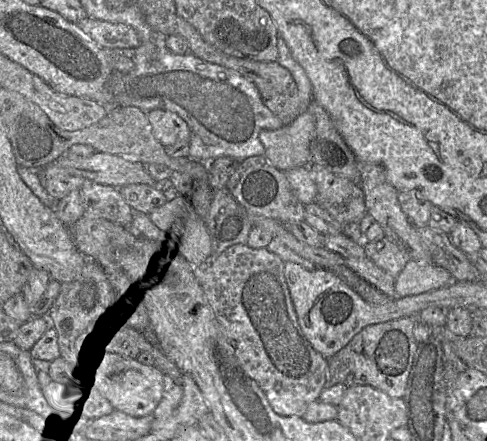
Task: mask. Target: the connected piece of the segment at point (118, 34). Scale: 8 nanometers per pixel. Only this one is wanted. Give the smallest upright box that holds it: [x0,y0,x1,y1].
[76,17,140,48]

